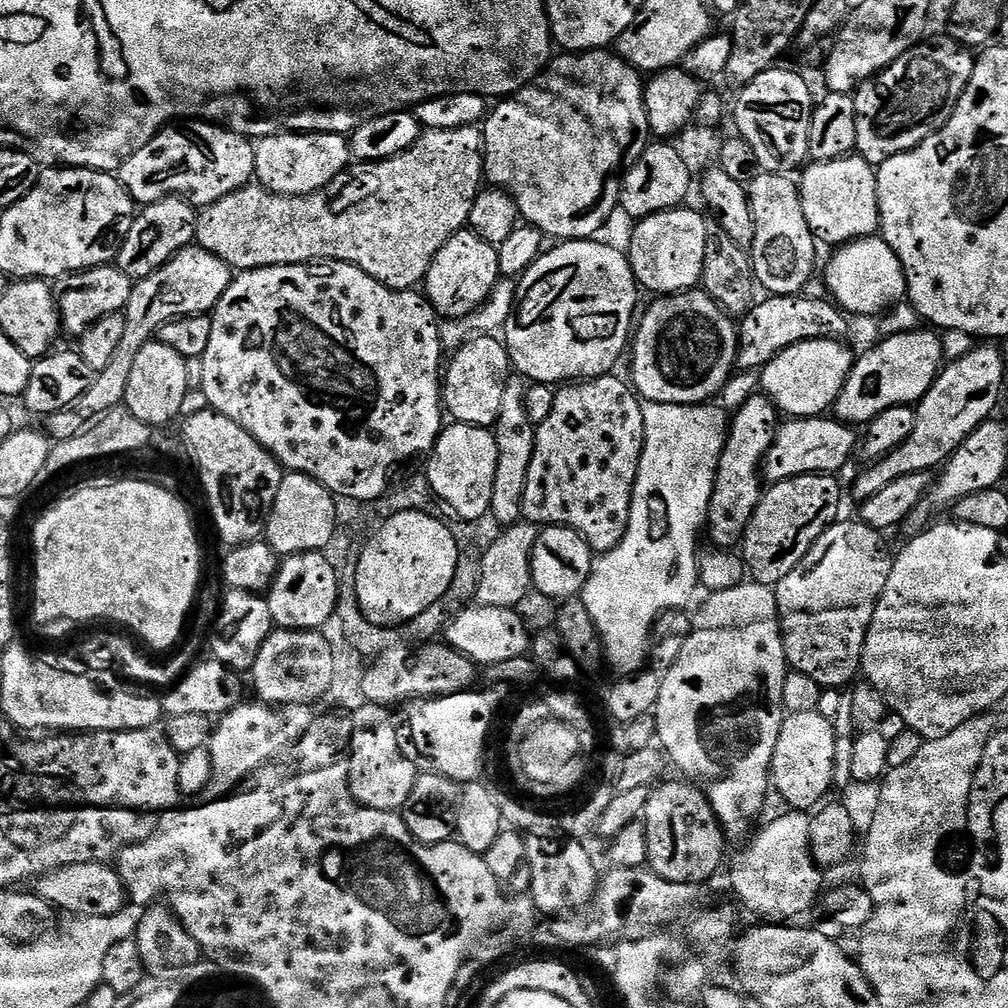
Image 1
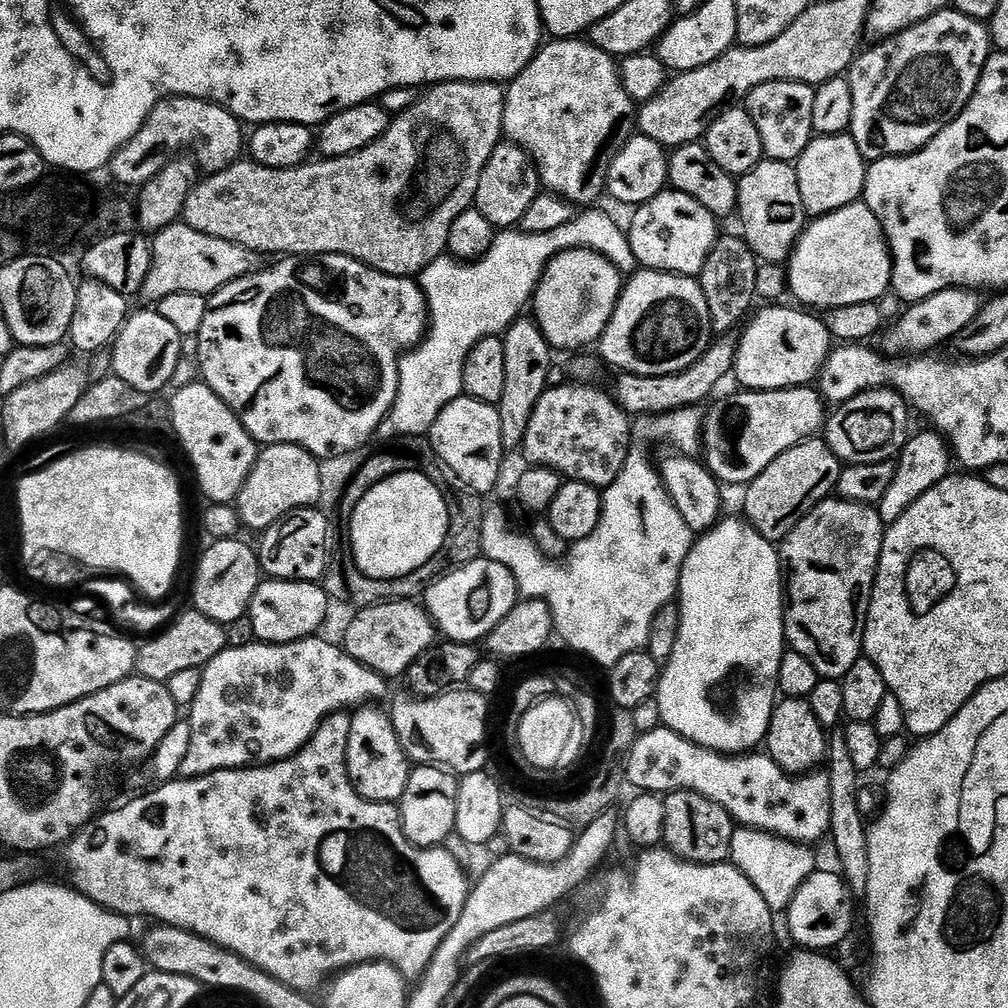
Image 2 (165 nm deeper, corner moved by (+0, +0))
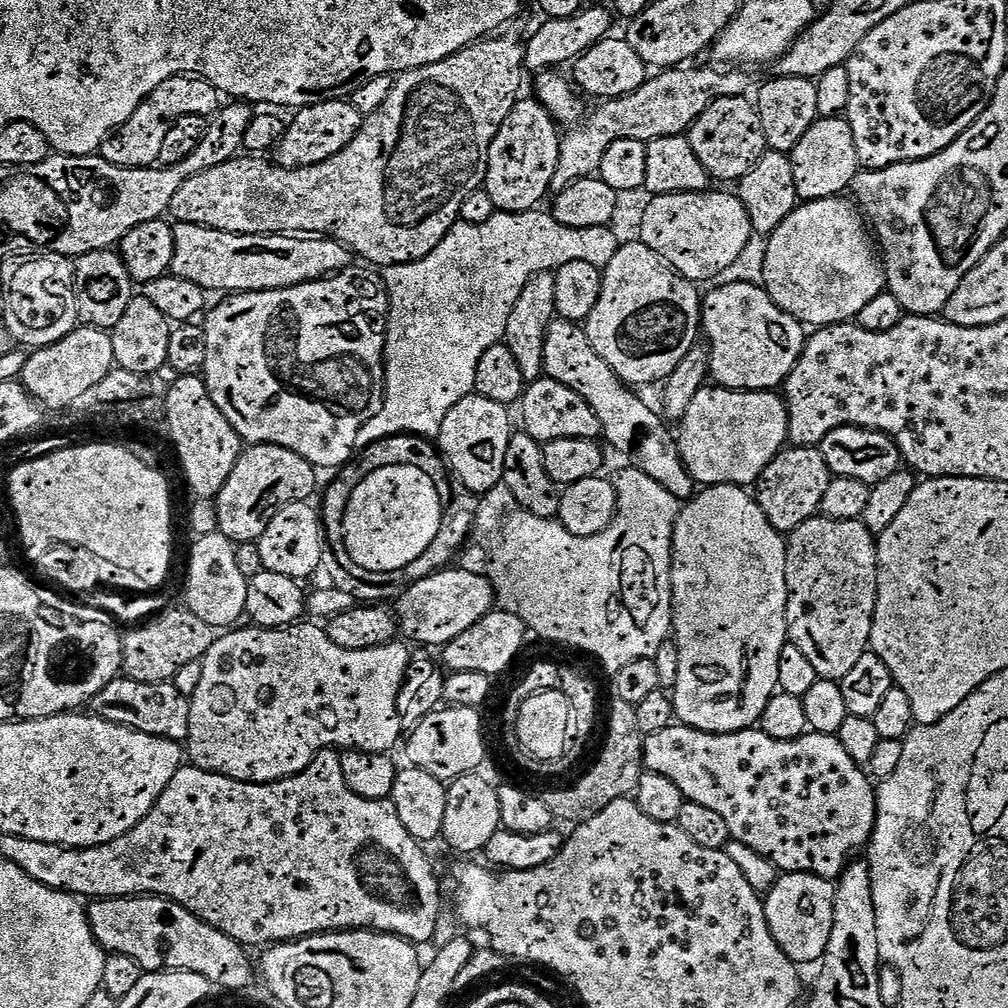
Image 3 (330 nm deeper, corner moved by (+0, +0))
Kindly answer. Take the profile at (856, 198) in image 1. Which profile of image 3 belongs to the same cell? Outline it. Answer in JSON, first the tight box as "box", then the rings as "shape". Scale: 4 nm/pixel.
{"box":[790,118,861,201],"shape":[[[820,118],[802,134],[802,142],[794,146],[790,153],[794,170],[794,186],[801,201],[830,200],[847,193],[852,187],[852,179],[861,167],[854,146],[854,134],[847,119]]]}

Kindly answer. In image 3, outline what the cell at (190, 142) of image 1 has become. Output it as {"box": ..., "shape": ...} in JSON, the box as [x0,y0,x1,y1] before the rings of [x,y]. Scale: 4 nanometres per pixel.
{"box":[98,75,222,168],"shape":[[[191,75],[175,76],[151,92],[134,114],[119,129],[112,133],[98,149],[98,154],[119,168],[151,168],[162,154],[162,142],[170,134],[172,124],[178,118],[202,116],[211,118],[222,107],[222,94],[208,80],[193,78]]]}

